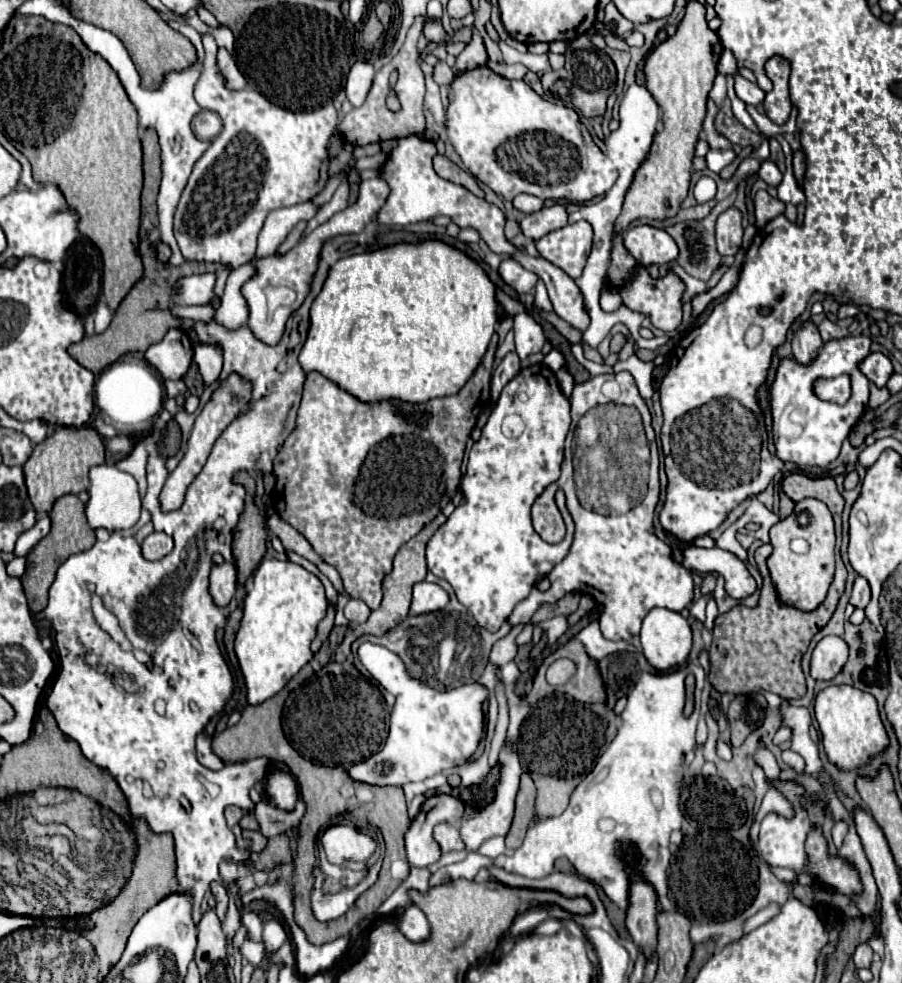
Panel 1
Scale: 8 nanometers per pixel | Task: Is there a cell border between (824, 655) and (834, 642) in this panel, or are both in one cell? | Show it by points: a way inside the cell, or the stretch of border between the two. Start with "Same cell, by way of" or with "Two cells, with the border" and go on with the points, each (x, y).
Same cell, by way of (831, 651)

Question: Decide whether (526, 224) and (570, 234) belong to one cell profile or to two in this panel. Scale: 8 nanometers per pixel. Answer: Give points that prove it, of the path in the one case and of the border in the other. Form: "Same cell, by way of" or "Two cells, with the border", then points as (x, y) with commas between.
Two cells, with the border (536, 242), (541, 237), (547, 235), (547, 233), (561, 229), (561, 227), (565, 227), (568, 224)

